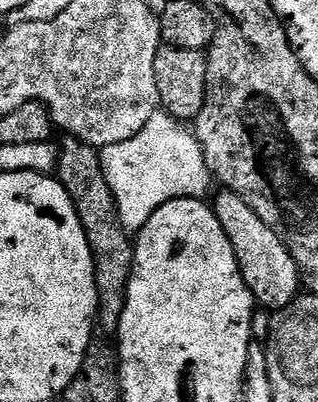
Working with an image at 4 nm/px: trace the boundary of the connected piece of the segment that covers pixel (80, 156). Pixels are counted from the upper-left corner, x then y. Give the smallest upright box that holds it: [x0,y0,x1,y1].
[56,137,134,333]

